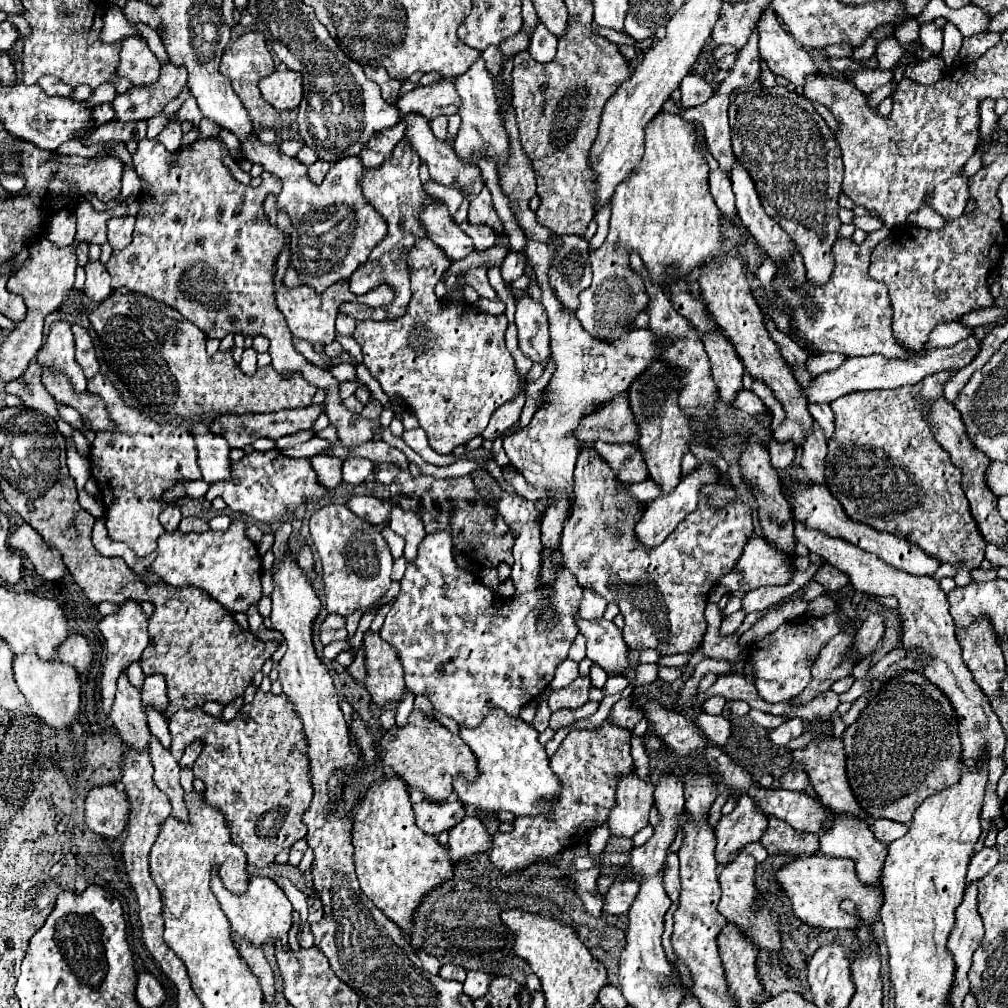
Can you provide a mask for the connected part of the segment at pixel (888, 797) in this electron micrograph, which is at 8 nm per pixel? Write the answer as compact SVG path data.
M906 670L886 680L868 700L856 722L846 728L842 742L846 744L846 774L850 788L868 818L888 818L910 824L922 800L950 788L960 776L962 744L954 706L946 700L946 694L938 690L938 686L930 684L926 676L916 670Z

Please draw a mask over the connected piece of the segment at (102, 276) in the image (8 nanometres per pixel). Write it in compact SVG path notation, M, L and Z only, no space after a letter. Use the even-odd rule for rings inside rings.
M100 260L86 264L86 284L84 284L82 292L90 300L96 300L96 302L104 300L112 292L110 274L106 272L106 266Z

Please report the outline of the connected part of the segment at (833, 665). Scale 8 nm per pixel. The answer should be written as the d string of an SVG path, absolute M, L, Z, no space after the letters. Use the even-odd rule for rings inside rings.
M840 632L838 636L834 636L834 640L830 640L826 644L826 648L822 648L820 656L816 658L816 662L812 666L812 682L808 684L806 692L802 692L802 696L796 696L794 700L790 700L794 706L814 700L818 694L830 690L830 686L836 680L852 676L852 668L854 668L856 660L846 654L850 644L852 644L852 634Z

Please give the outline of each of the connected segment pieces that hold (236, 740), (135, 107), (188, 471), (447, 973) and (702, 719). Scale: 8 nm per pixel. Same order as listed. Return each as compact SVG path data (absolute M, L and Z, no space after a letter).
M258 690L254 700L250 704L244 704L238 716L230 722L206 714L200 708L190 708L190 710L180 708L170 718L168 726L172 734L170 752L174 760L180 760L190 744L194 742L202 744L202 752L194 762L194 776L206 784L204 790L206 804L224 814L224 822L230 828L232 840L244 850L248 864L256 868L270 866L280 850L292 848L298 840L306 836L306 826L302 824L302 812L310 808L310 800L314 798L314 786L310 786L310 758L306 756L308 740L306 734L302 732L302 720L294 704L290 704L290 698L286 698L284 694L276 696L272 692L266 694Z
M164 62L162 68L160 68L160 76L154 84L142 84L142 88L138 86L130 86L130 92L122 92L122 96L116 96L112 106L116 110L116 118L122 120L122 122L128 122L128 120L144 120L144 118L152 118L156 114L162 112L162 108L172 100L176 98L182 90L186 88L186 68L178 68L176 64L170 64Z
M156 422L148 426L144 434L138 432L136 436L134 432L128 436L120 430L114 434L96 432L90 452L90 466L106 508L108 536L124 542L140 558L156 550L158 536L164 534L158 514L166 508L166 504L160 502L160 496L166 488L172 488L180 480L198 480L202 476L196 454L198 450L194 448L194 436L184 426Z
M446 964L446 966L440 968L440 976L446 978L446 980L460 980L460 982L464 982L466 970L460 968L460 966L454 966L454 964Z
M702 712L699 717L699 724L707 737L719 746L725 746L731 735L731 723L722 715L710 715Z

